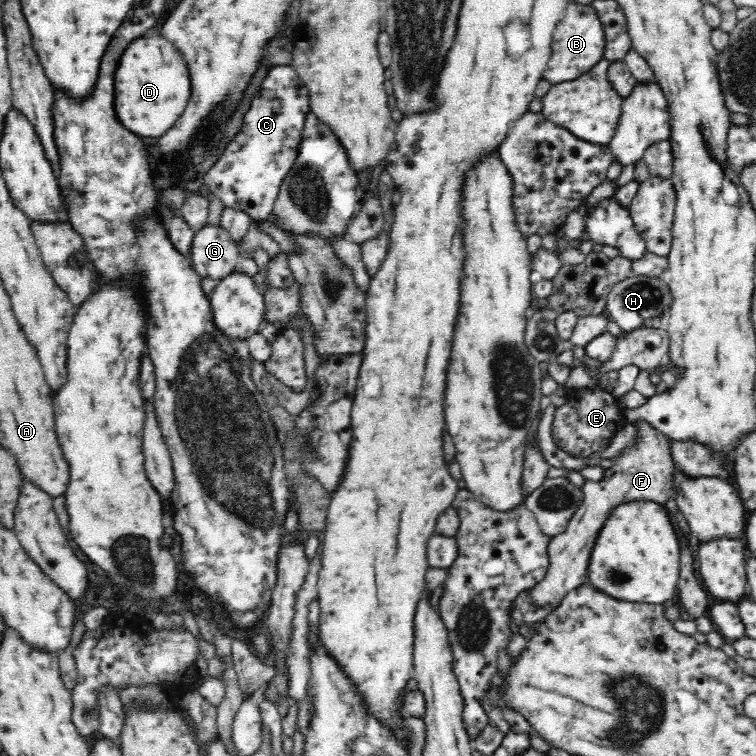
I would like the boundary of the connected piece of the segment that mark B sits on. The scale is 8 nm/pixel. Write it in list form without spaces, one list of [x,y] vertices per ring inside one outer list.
[[[572,2],[568,4],[560,20],[558,28],[554,32],[554,42],[552,42],[552,56],[548,62],[548,70],[544,72],[544,78],[552,84],[568,82],[574,80],[576,76],[584,74],[588,68],[592,68],[596,62],[603,58],[602,52],[605,49],[605,33],[602,23],[592,5],[582,5]]]

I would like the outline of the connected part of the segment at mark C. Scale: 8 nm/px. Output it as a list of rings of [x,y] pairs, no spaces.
[[[290,65],[272,67],[244,114],[239,137],[226,146],[203,177],[224,206],[242,209],[253,219],[265,220],[273,211],[284,177],[296,160],[308,111],[309,90],[297,72]]]

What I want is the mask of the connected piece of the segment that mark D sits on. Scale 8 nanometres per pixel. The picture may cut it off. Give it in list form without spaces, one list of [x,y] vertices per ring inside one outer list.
[[[160,35],[140,38],[140,40],[134,40],[124,50],[124,54],[118,60],[118,68],[114,76],[114,106],[116,106],[116,116],[128,130],[134,130],[140,136],[162,136],[178,120],[188,98],[190,98],[188,68],[184,64],[182,54],[168,39]]]

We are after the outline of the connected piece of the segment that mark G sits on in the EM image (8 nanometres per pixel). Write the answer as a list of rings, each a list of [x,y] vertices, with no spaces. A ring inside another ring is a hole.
[[[207,222],[199,231],[195,231],[189,258],[200,276],[223,279],[237,268],[242,257],[237,242],[220,225]]]

